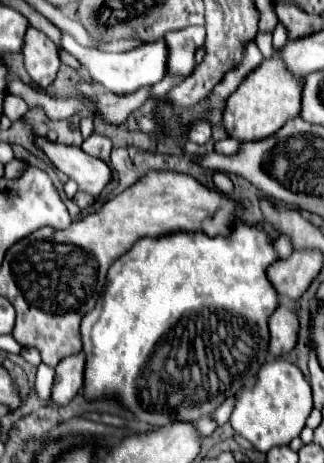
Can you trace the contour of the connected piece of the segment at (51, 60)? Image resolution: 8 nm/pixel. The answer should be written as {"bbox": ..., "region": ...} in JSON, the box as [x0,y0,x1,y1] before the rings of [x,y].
{"bbox":[23,26,61,88],"region":[[[29,26],[25,34],[23,58],[25,58],[25,70],[29,72],[29,76],[37,86],[47,88],[55,80],[61,66],[59,54],[53,42],[33,26]]]}

